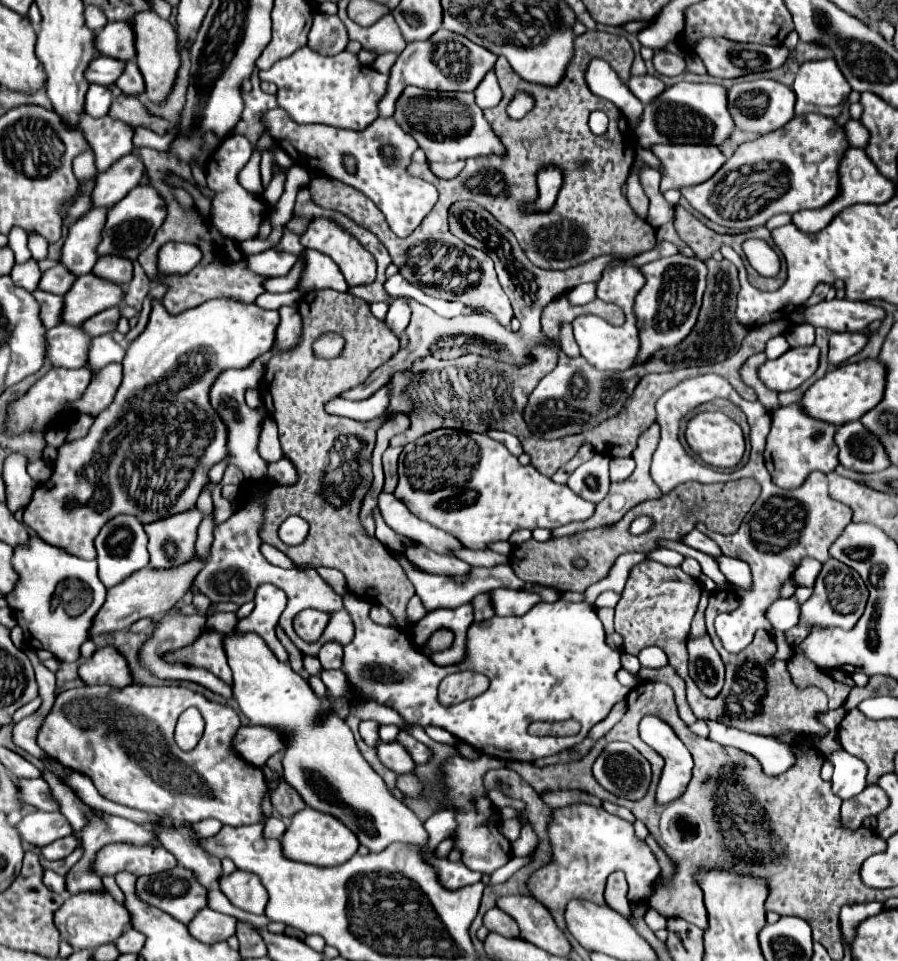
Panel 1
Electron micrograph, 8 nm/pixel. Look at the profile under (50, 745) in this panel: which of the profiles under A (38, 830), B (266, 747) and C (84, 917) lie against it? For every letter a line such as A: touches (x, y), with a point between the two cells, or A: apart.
A: apart
B: touches (239, 753)
C: apart

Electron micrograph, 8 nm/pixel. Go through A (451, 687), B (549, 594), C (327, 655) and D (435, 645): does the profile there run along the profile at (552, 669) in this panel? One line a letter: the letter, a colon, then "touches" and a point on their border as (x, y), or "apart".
A: touches (465, 699)
B: touches (551, 601)
C: touches (342, 656)
D: touches (424, 653)

